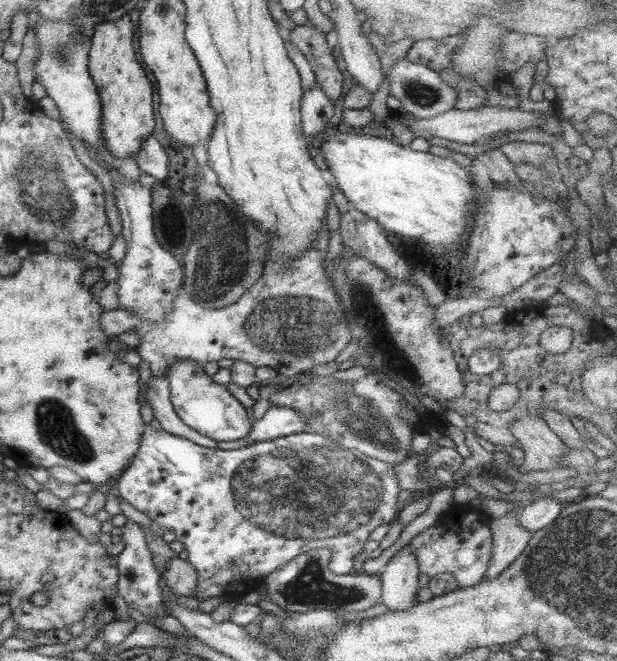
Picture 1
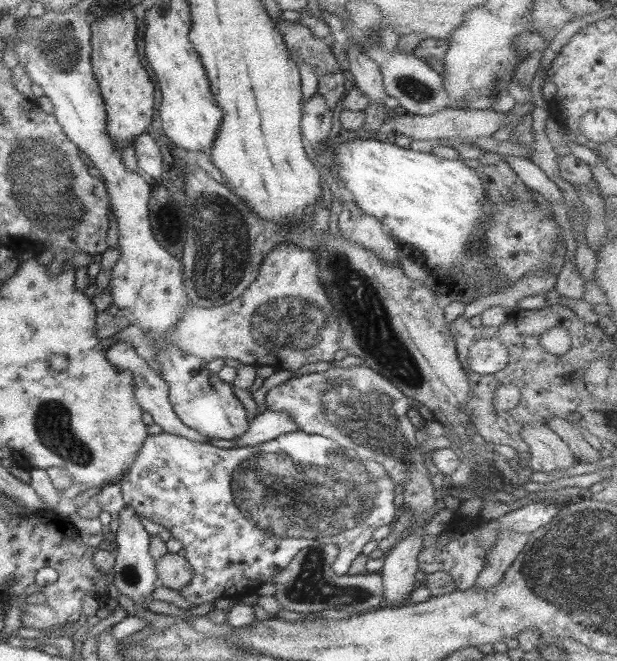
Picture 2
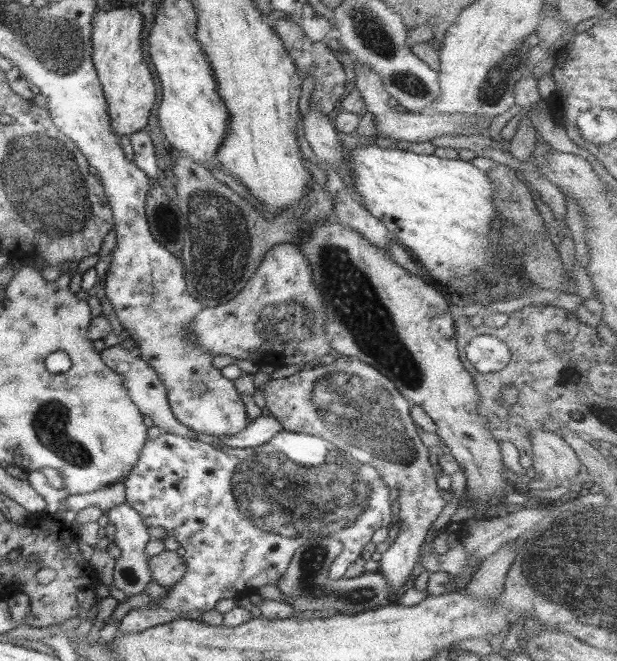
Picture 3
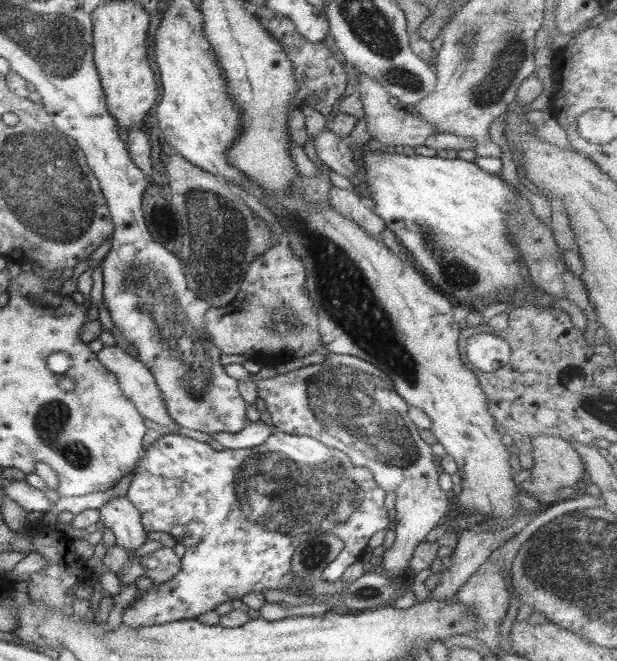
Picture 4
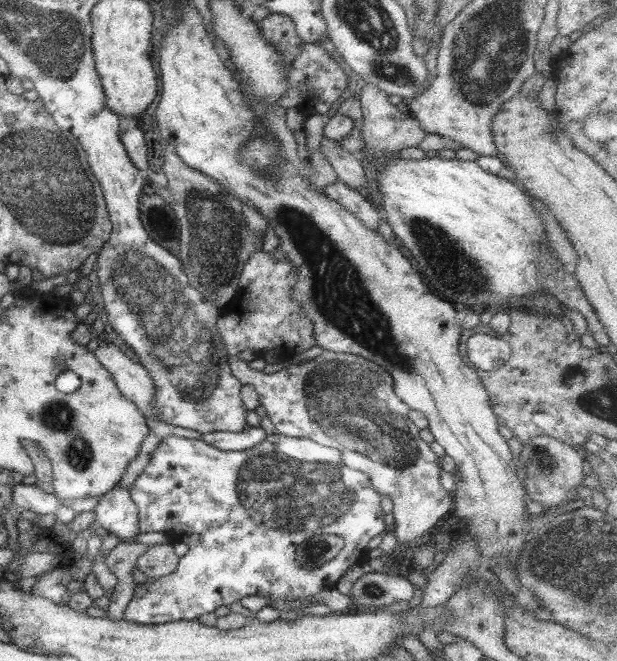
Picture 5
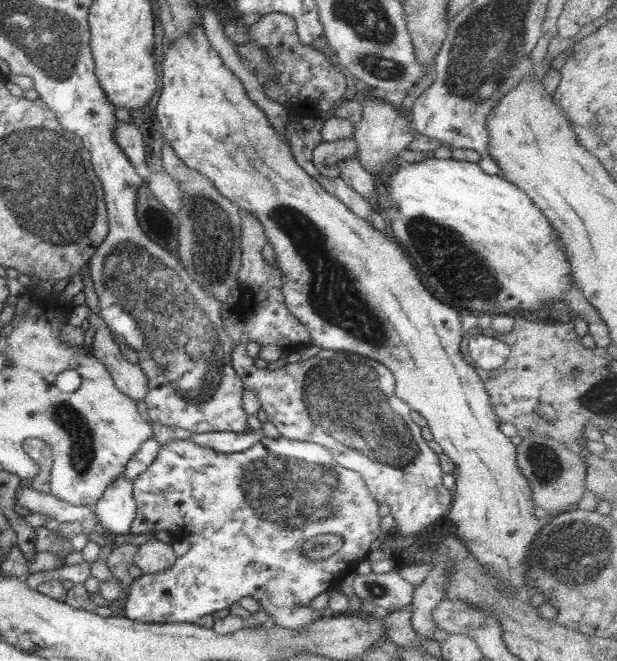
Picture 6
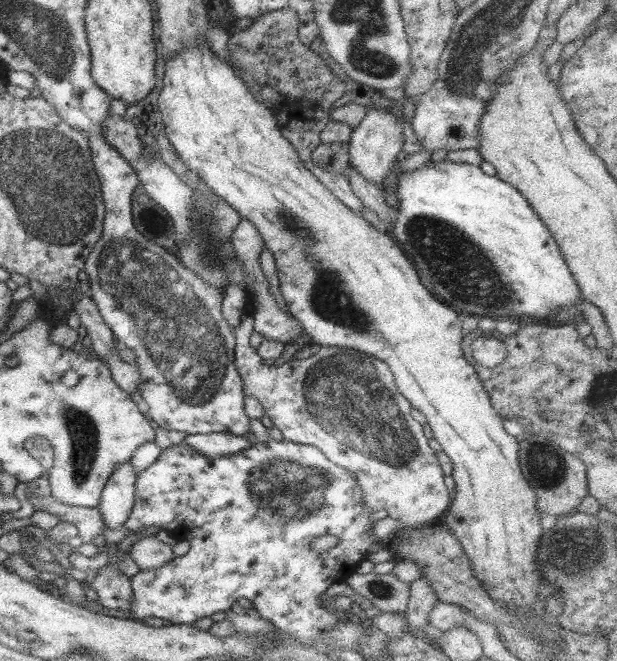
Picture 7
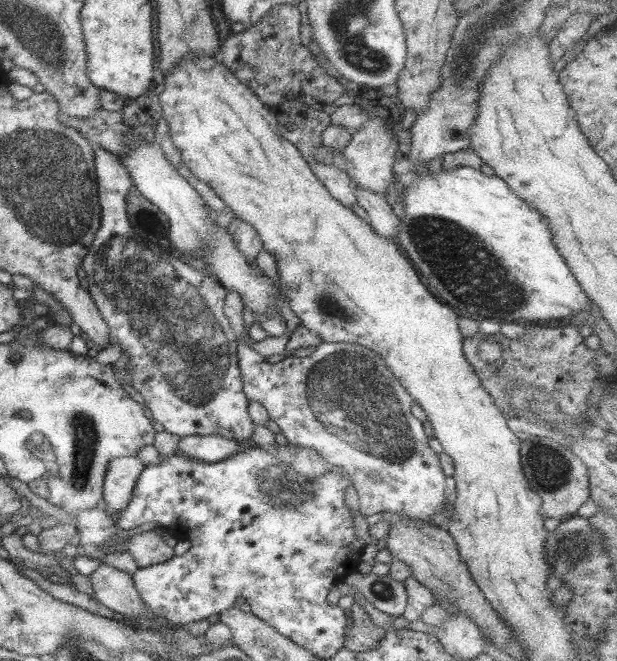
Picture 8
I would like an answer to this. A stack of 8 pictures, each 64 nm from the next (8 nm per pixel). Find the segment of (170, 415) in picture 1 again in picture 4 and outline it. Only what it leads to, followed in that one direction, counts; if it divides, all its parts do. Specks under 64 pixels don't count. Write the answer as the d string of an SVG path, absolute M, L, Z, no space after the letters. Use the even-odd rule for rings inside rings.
M118 345L105 346L98 353L96 353L98 360L110 371L116 378L118 378L118 384L120 384L120 390L124 392L128 400L132 401L132 404L136 406L138 412L144 419L151 420L152 422L159 424L162 427L168 427L170 432L176 433L180 426L172 421L172 418L168 415L166 404L164 402L164 394L150 369L140 359L134 358L130 353L126 353Z

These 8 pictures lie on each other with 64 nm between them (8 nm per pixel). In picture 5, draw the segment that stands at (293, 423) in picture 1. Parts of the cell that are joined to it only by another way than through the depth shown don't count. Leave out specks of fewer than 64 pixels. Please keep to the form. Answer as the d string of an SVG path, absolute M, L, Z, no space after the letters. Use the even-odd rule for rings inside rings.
M248 426L240 432L207 432L202 435L202 440L224 452L238 452L254 448L266 437L266 431L261 426Z

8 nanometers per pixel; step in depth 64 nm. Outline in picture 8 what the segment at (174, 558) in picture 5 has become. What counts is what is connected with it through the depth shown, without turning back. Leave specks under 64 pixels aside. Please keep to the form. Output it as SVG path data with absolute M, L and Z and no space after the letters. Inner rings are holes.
M155 531L136 534L128 539L127 551L132 554L139 568L162 564L174 558L174 549Z

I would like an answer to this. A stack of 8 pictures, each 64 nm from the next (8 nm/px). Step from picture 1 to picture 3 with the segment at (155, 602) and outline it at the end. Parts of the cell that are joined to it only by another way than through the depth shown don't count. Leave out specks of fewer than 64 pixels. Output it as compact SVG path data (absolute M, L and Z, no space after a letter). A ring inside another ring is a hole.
M124 502L106 511L108 522L116 526L114 541L120 548L120 558L116 560L113 572L113 585L127 596L146 592L147 584L152 580L152 572L148 568L146 548L150 538L148 527L144 524L140 513L133 506Z

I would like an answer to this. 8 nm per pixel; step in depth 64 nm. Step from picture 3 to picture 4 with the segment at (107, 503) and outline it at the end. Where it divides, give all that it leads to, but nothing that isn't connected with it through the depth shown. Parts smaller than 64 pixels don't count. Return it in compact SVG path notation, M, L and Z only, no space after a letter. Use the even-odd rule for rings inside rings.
M128 473L128 475L122 477L118 482L116 487L110 488L110 490L106 490L106 492L93 492L84 494L84 496L63 496L59 497L56 504L51 507L51 509L44 514L42 517L42 522L50 523L55 526L57 516L60 512L64 512L68 510L68 512L72 512L72 514L77 515L84 510L96 510L102 507L108 499L112 499L112 497L118 497L118 495L126 495L128 492L128 488L130 486L130 482L132 482L132 473Z

